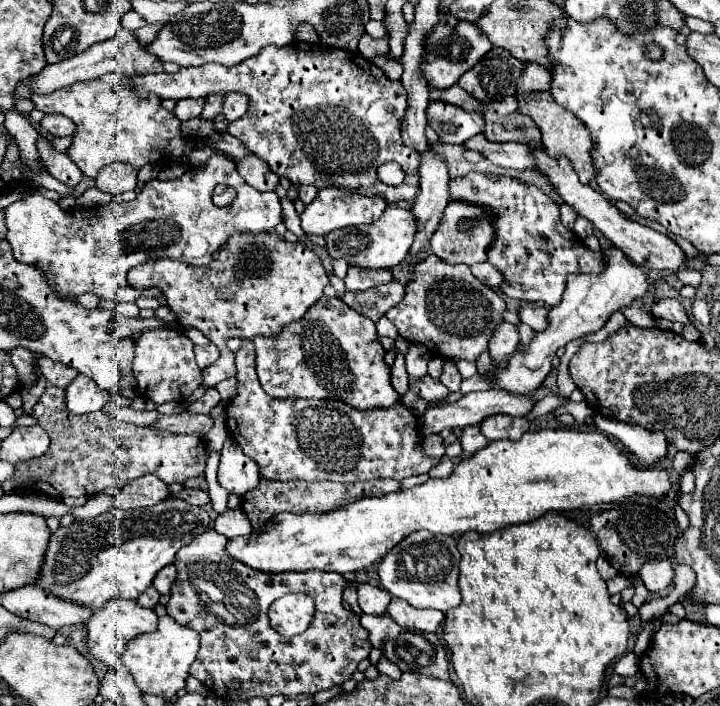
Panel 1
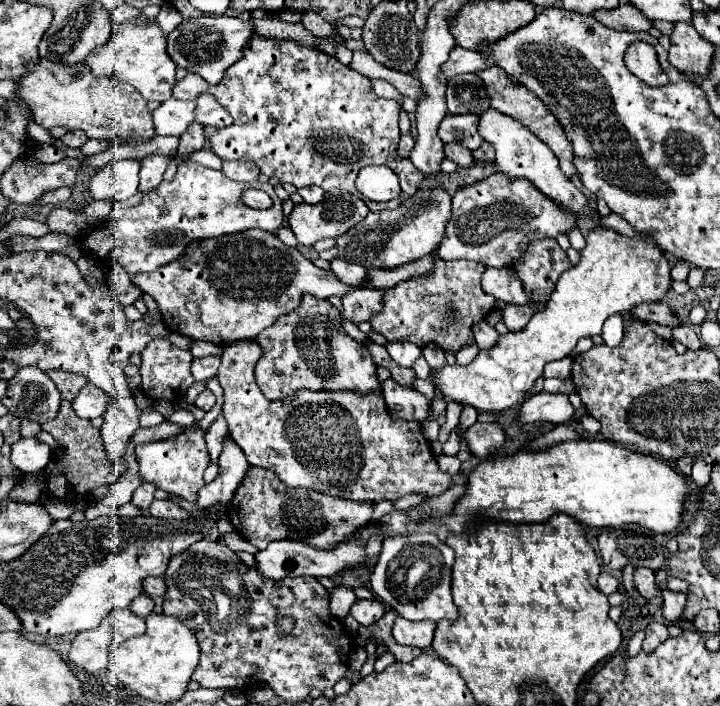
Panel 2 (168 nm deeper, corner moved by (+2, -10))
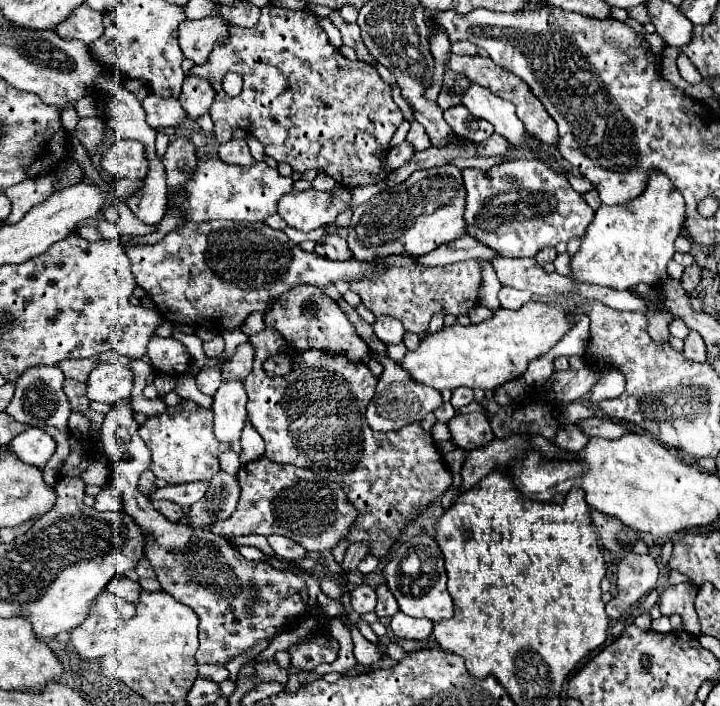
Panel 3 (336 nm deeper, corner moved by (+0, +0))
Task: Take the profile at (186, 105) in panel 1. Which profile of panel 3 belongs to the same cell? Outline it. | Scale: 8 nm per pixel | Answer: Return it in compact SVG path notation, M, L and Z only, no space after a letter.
M150 94L144 102L142 108L146 112L146 122L152 128L166 128L166 126L180 126L186 118L184 108L180 106L180 100L176 96L172 98L160 98L156 94Z

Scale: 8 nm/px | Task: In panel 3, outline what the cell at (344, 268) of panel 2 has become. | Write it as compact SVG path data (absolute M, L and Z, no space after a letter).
M326 234L318 244L316 244L316 254L328 260L352 260L352 252L348 250L348 244L344 238L338 234Z

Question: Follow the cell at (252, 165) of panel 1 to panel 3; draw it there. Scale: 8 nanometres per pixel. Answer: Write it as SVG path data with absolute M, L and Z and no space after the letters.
M246 140L226 142L220 146L218 154L220 154L220 160L224 160L226 164L238 164L238 166L252 166L254 164L254 158L250 154Z

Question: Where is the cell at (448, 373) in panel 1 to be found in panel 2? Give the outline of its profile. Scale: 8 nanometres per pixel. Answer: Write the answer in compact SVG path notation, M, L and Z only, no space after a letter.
M426 344L426 346L422 348L422 356L424 356L426 362L430 364L430 368L438 368L438 366L446 364L444 350L438 348L438 344Z

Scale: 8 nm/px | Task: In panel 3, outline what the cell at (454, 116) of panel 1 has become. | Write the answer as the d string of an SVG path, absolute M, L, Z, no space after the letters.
M452 106L444 112L444 120L456 130L460 138L472 140L472 142L484 142L486 138L492 136L492 124L484 120L476 120L466 106Z

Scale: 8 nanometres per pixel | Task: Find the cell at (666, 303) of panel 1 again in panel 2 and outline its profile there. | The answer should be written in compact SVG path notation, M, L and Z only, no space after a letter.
M680 326L680 328L674 328L672 330L672 336L674 340L678 340L680 344L684 344L688 350L698 350L702 346L698 334L694 332L692 326Z

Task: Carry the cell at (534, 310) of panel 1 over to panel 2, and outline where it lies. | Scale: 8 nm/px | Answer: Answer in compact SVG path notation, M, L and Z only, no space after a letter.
M508 304L504 308L504 324L508 326L508 330L522 330L528 320L532 318L534 308L532 306L518 306L518 304Z

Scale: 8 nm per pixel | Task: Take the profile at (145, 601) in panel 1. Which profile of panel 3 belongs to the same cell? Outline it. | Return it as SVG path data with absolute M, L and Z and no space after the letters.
M112 578L112 582L108 584L108 592L128 600L128 602L138 602L140 594L142 594L142 586L138 582L132 582L130 578Z

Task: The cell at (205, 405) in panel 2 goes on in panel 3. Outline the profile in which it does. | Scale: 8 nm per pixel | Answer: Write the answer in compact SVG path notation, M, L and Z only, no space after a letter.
M204 368L200 374L196 374L196 384L202 394L214 396L216 390L220 388L220 368Z

